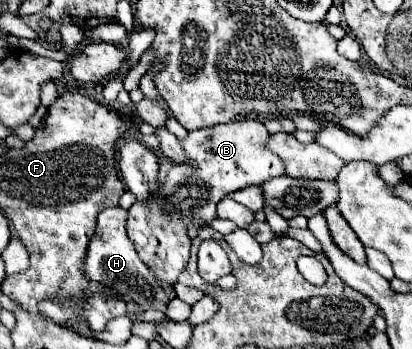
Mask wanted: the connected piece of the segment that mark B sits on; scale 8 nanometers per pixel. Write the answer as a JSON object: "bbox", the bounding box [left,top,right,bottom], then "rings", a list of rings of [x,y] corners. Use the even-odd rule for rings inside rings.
{"bbox":[127,119,285,283],"rings":[[[239,119],[233,123],[219,124],[213,129],[189,131],[181,145],[187,159],[193,159],[197,165],[177,163],[165,159],[159,165],[157,191],[151,193],[145,201],[137,201],[129,209],[127,235],[135,243],[135,249],[141,261],[153,271],[159,281],[177,283],[179,273],[187,267],[191,239],[187,229],[193,221],[209,225],[217,219],[217,203],[231,193],[245,189],[249,185],[261,185],[265,179],[285,173],[281,159],[269,149],[265,149],[267,129],[257,119]]]}

